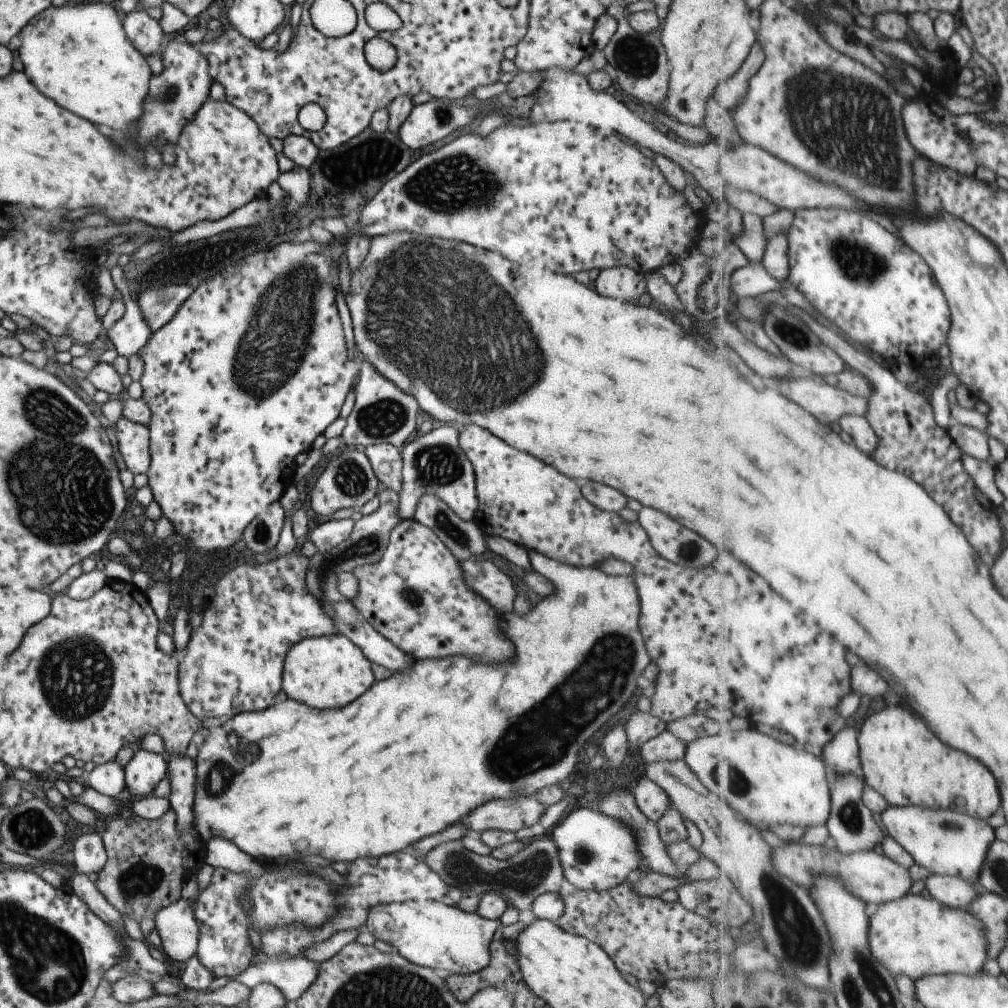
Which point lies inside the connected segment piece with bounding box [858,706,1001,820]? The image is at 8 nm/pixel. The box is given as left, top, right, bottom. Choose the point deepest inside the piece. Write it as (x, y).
(903, 759)

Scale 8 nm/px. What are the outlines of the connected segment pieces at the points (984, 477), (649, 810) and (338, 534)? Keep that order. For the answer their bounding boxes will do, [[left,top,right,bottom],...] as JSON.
[[963,455,1006,508],[632,775,671,823],[309,518,354,553]]

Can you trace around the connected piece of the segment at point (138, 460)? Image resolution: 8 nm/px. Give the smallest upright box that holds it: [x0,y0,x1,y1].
[115,418,149,476]

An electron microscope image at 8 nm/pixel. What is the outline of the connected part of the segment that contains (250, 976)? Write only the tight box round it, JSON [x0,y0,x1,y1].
[235,924,319,1004]

